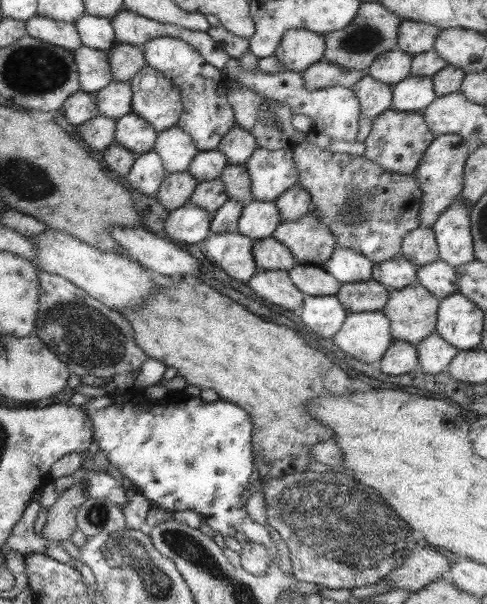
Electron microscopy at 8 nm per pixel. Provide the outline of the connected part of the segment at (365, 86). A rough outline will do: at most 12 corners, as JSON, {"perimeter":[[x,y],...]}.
{"perimeter":[[369,75],[350,89],[360,111],[355,141],[390,108],[392,89]]}

